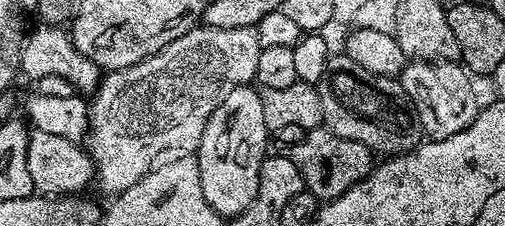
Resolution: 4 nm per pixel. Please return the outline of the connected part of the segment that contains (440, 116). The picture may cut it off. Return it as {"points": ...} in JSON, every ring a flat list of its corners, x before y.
{"points":[[408,61,398,76,421,132,433,140,445,139,466,129,480,114,482,103,476,100,471,81,469,72,456,61]]}

